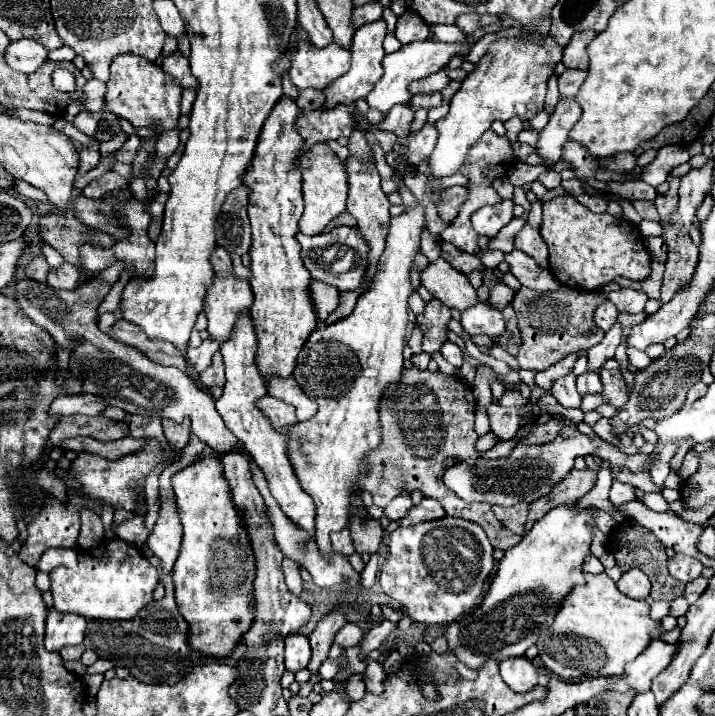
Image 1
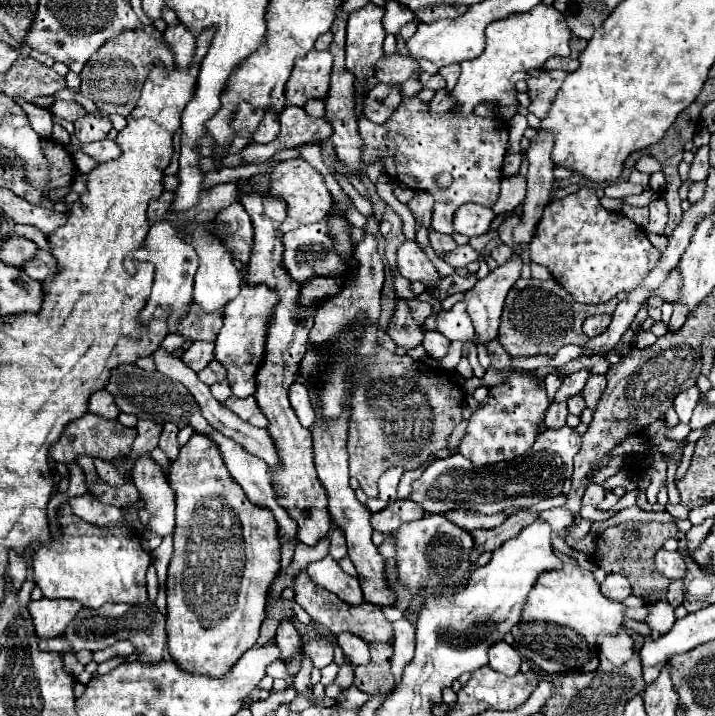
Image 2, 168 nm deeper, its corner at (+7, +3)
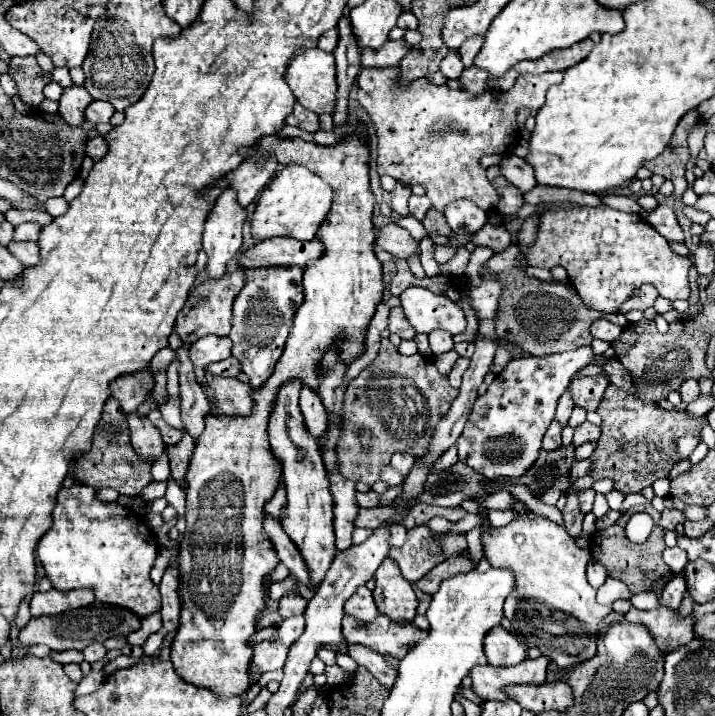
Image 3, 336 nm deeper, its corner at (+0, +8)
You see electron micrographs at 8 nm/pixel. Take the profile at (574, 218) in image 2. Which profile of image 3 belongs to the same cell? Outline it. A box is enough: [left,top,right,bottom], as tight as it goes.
[529,204,691,312]

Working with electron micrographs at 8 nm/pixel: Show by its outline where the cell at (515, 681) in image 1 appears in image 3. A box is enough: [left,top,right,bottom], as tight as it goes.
[485,626,527,666]

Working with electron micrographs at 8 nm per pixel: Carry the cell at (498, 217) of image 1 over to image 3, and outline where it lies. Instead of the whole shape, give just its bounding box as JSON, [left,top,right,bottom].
[445,200,487,234]

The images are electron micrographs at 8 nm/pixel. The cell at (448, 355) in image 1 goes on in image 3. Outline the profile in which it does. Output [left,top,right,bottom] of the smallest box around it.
[429,330,453,354]

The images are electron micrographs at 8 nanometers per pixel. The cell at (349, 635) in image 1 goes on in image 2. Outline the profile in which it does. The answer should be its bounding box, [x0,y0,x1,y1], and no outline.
[338,633,370,665]

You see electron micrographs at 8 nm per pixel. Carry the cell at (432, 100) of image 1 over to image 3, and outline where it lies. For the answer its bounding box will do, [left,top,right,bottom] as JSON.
[439,52,463,78]

